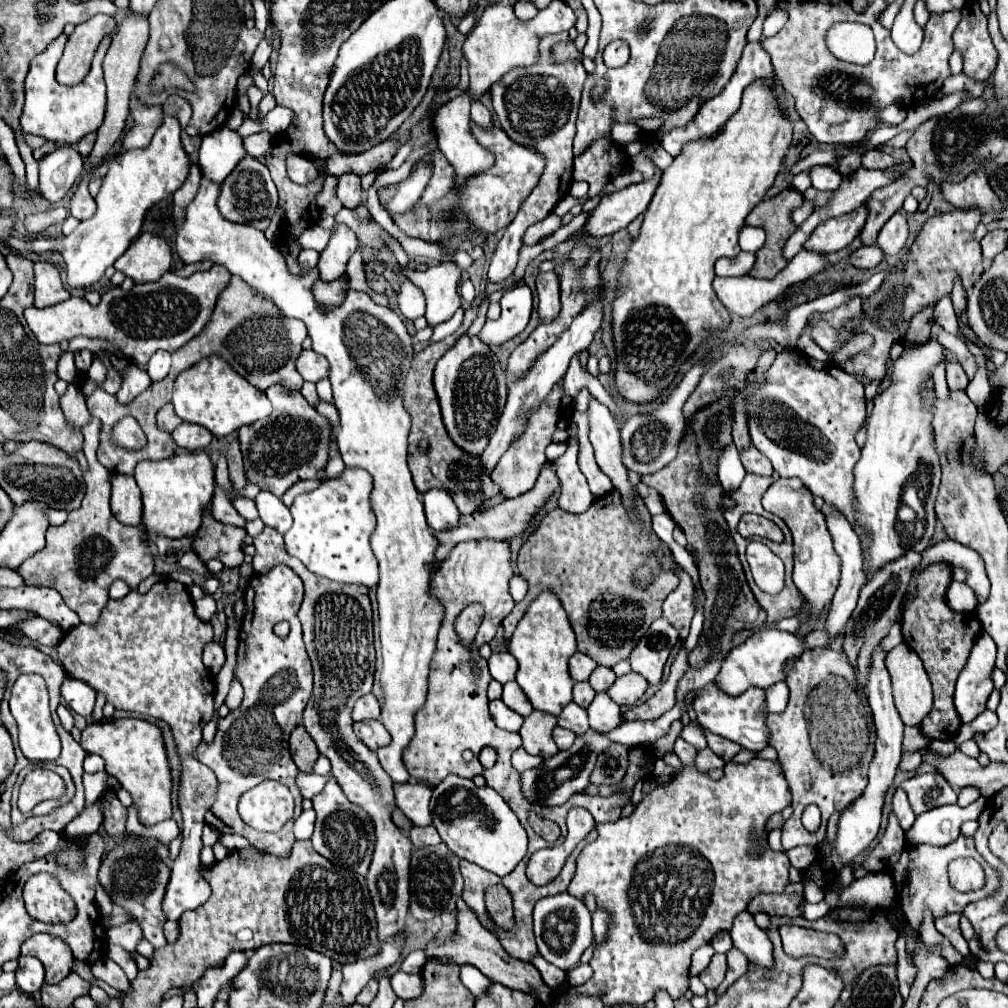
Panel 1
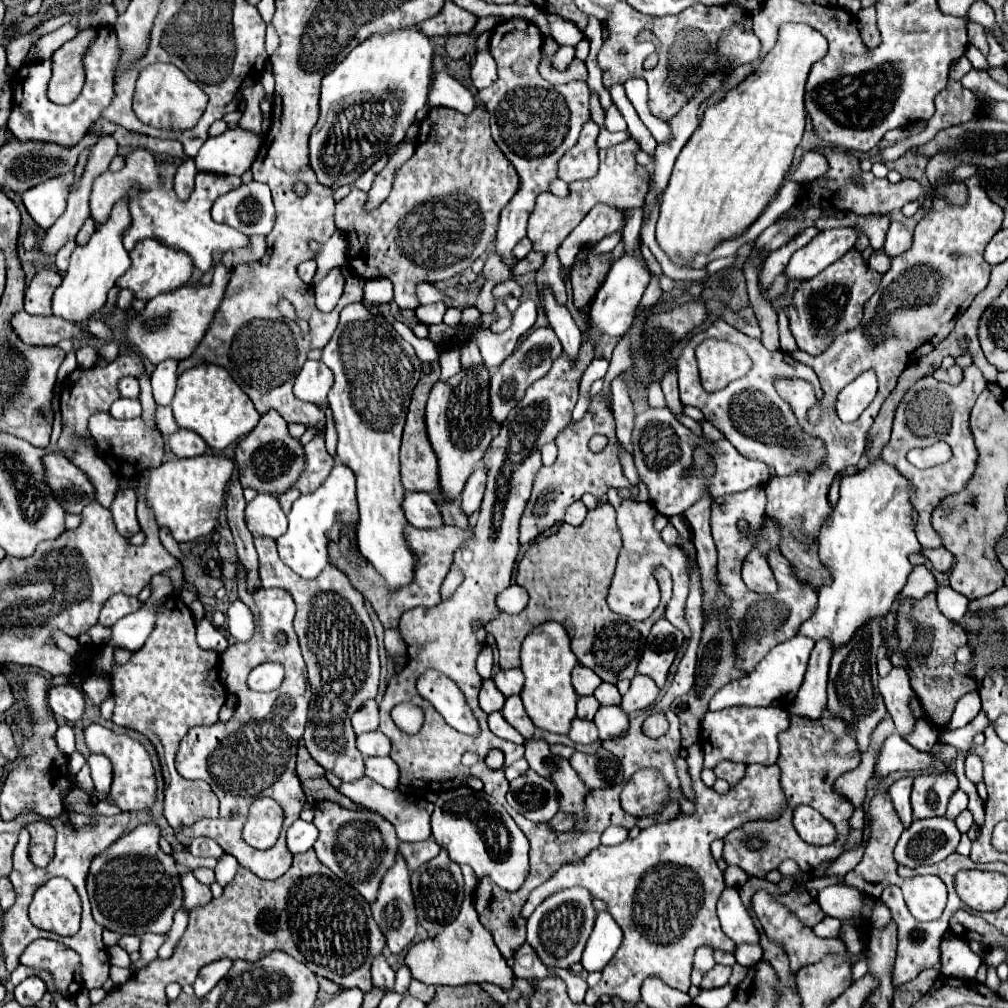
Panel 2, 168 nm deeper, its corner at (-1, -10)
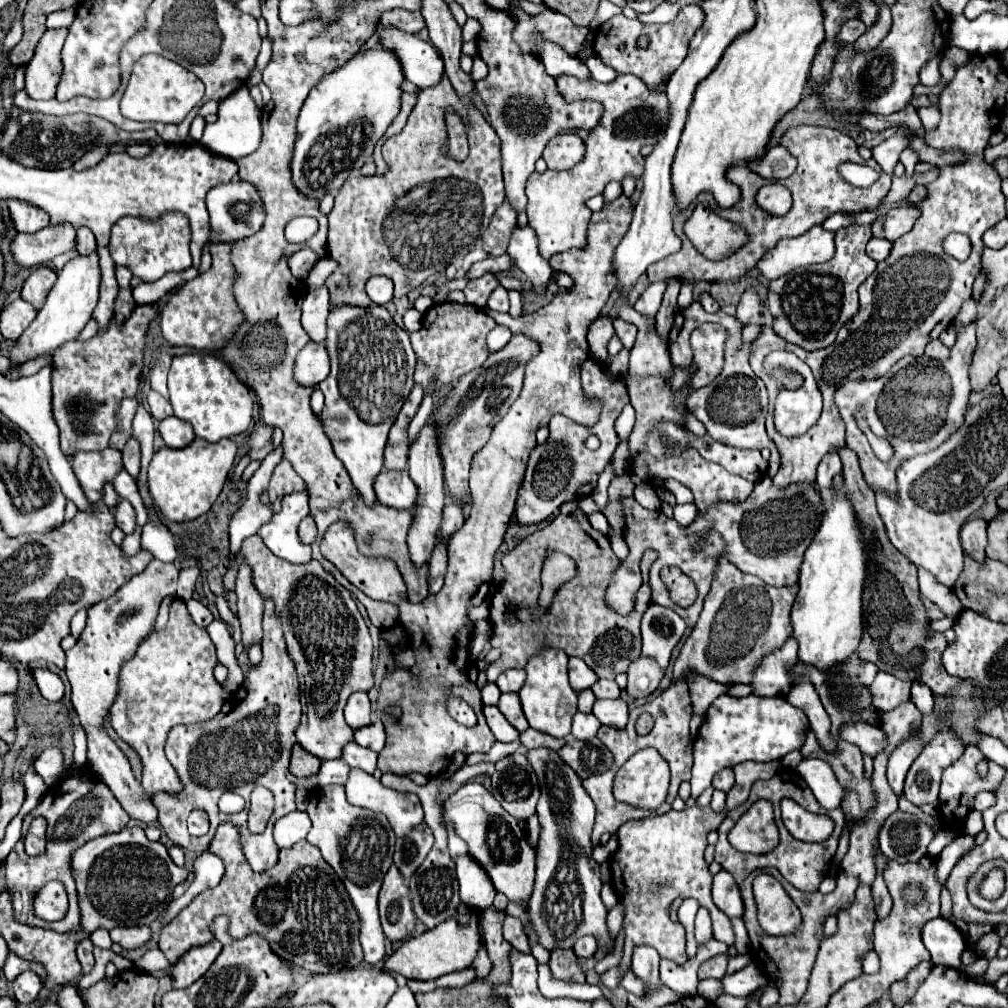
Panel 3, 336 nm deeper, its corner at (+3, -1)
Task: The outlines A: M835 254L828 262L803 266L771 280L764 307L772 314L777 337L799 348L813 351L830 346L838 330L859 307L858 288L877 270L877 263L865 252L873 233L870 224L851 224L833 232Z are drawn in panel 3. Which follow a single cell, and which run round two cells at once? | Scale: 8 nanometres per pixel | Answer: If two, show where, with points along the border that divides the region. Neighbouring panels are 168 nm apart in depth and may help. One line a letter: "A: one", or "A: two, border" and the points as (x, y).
A: one

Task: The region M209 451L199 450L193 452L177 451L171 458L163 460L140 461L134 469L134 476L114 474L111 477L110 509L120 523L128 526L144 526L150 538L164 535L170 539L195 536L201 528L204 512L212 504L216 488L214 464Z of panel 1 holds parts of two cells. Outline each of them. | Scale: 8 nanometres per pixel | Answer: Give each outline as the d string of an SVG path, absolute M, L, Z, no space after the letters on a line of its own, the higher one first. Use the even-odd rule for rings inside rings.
M177 451L171 458L140 461L134 469L142 496L142 526L150 538L164 535L170 539L195 536L201 528L204 512L212 504L216 488L214 464L209 451Z
M114 474L111 477L110 509L120 523L142 524L142 496L135 476Z

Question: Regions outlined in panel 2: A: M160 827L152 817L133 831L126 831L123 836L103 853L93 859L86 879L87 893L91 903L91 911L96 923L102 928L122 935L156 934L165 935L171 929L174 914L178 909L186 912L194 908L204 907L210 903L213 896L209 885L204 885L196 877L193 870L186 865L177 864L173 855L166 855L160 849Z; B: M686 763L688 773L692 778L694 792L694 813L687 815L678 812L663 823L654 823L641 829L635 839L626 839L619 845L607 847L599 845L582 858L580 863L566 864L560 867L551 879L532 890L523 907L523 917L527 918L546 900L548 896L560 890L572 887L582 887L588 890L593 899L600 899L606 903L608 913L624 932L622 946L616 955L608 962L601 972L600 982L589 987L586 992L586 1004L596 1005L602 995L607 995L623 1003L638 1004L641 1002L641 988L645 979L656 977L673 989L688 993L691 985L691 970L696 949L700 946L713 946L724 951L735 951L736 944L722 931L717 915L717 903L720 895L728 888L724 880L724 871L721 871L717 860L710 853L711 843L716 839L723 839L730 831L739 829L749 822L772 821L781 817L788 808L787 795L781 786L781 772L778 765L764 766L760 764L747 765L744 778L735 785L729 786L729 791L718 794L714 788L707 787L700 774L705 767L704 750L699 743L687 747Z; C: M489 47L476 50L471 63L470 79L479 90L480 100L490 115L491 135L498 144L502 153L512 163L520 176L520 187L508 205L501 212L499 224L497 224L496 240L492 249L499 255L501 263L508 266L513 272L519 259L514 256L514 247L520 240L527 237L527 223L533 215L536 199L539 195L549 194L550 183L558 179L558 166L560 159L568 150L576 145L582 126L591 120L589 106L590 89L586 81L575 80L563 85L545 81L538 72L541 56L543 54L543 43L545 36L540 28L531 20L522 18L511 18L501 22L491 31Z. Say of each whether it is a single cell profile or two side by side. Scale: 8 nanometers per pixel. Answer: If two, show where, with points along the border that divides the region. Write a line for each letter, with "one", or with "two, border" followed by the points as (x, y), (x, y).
A: two, border (177, 864), (176, 870), (182, 894), (181, 907)
B: one
C: two, border (489, 47), (496, 64), (496, 79), (493, 83), (479, 90)

